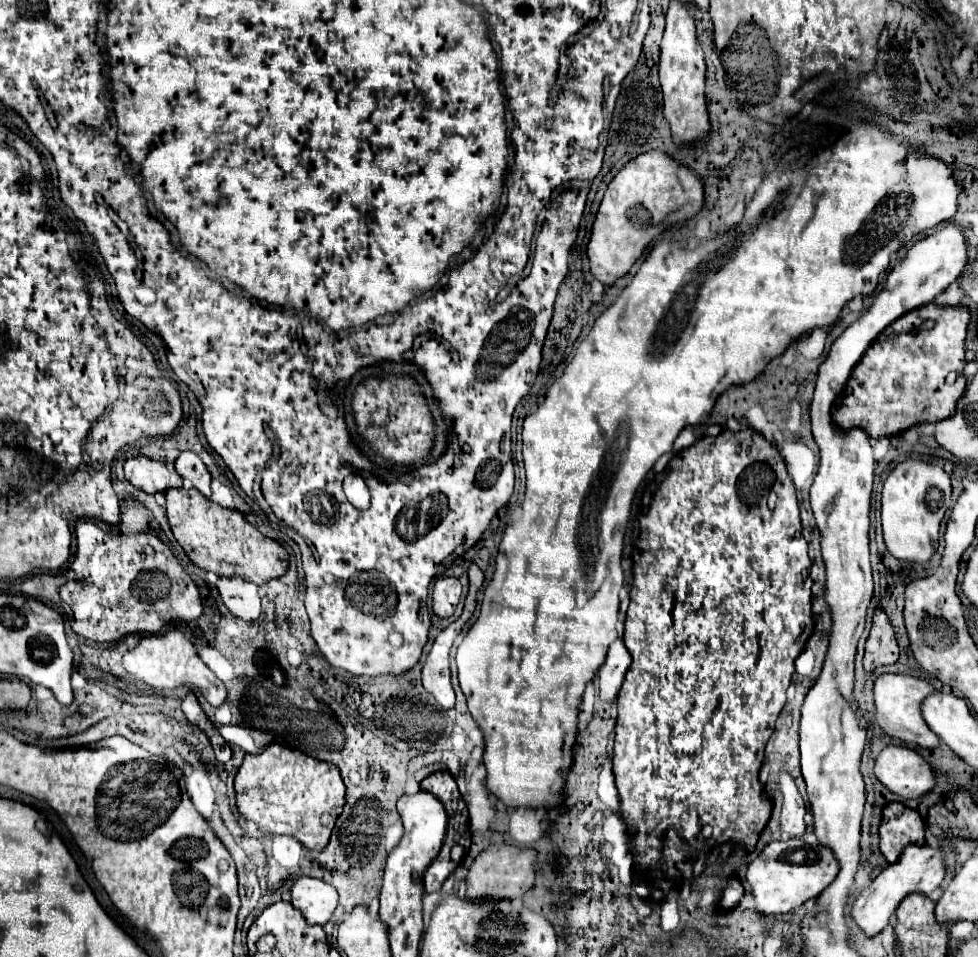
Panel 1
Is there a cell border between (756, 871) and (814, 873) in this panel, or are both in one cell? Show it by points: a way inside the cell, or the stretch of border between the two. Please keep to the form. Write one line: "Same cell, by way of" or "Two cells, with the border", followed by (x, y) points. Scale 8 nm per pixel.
Same cell, by way of (807, 880)

